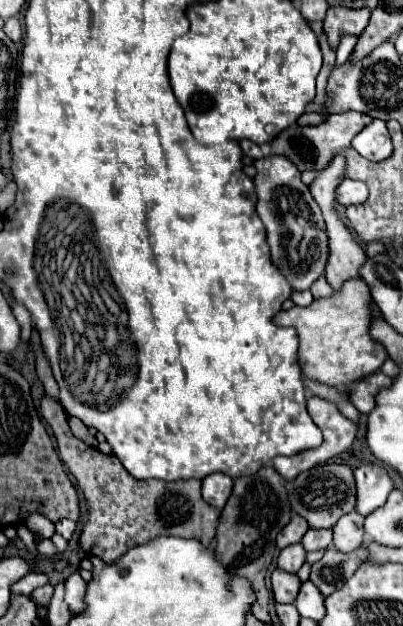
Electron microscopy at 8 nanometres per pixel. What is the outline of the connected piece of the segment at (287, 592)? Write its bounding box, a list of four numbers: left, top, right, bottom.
[271,569,301,603]

